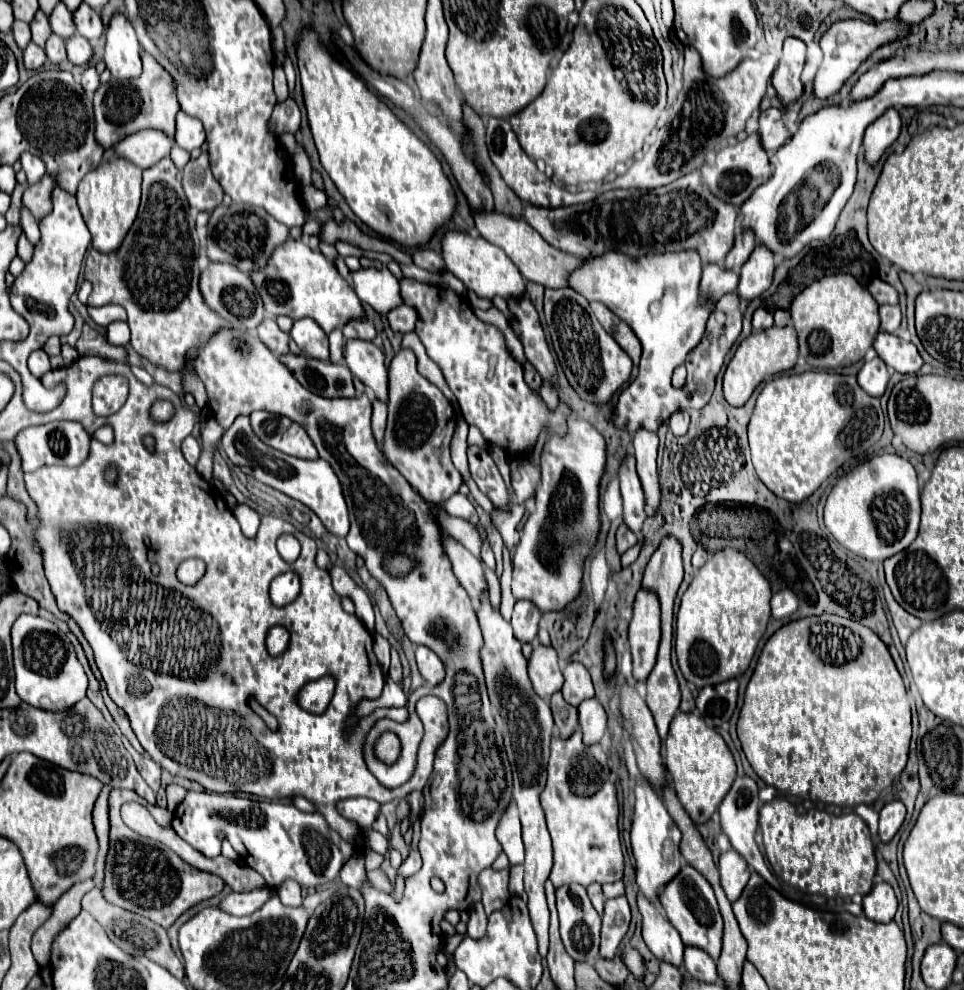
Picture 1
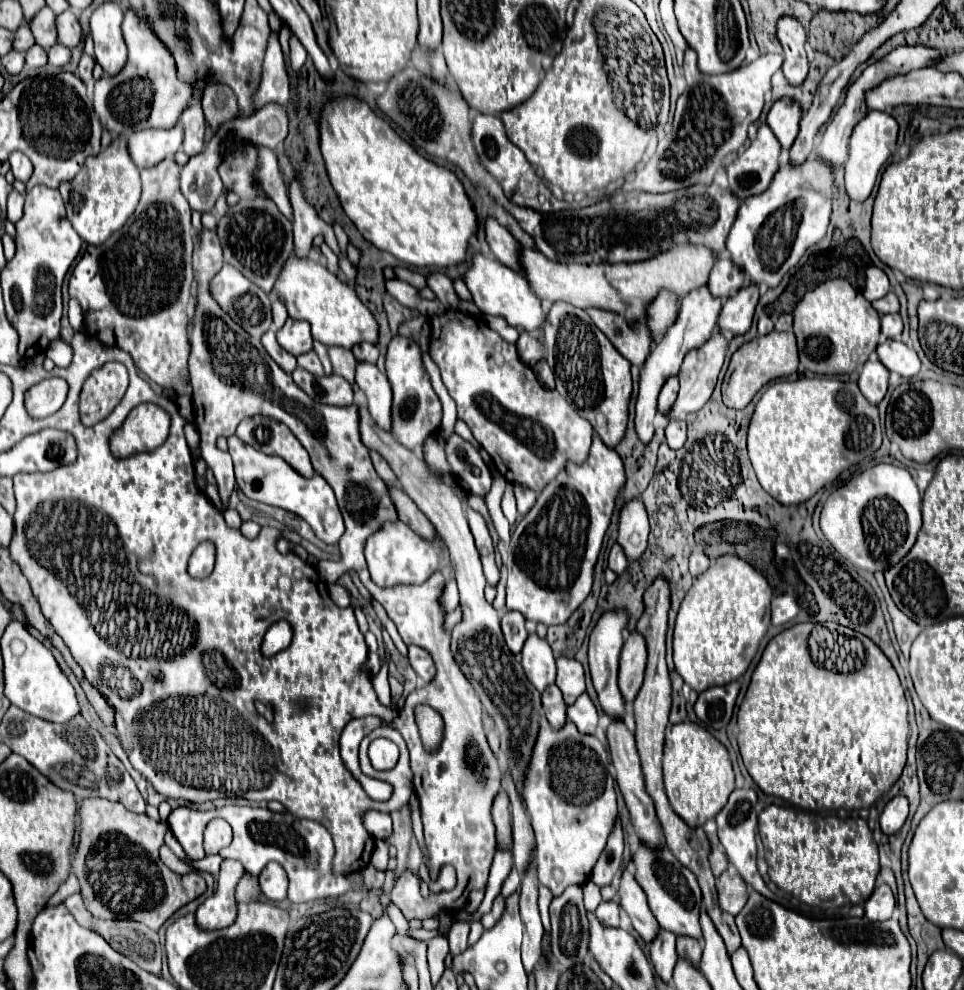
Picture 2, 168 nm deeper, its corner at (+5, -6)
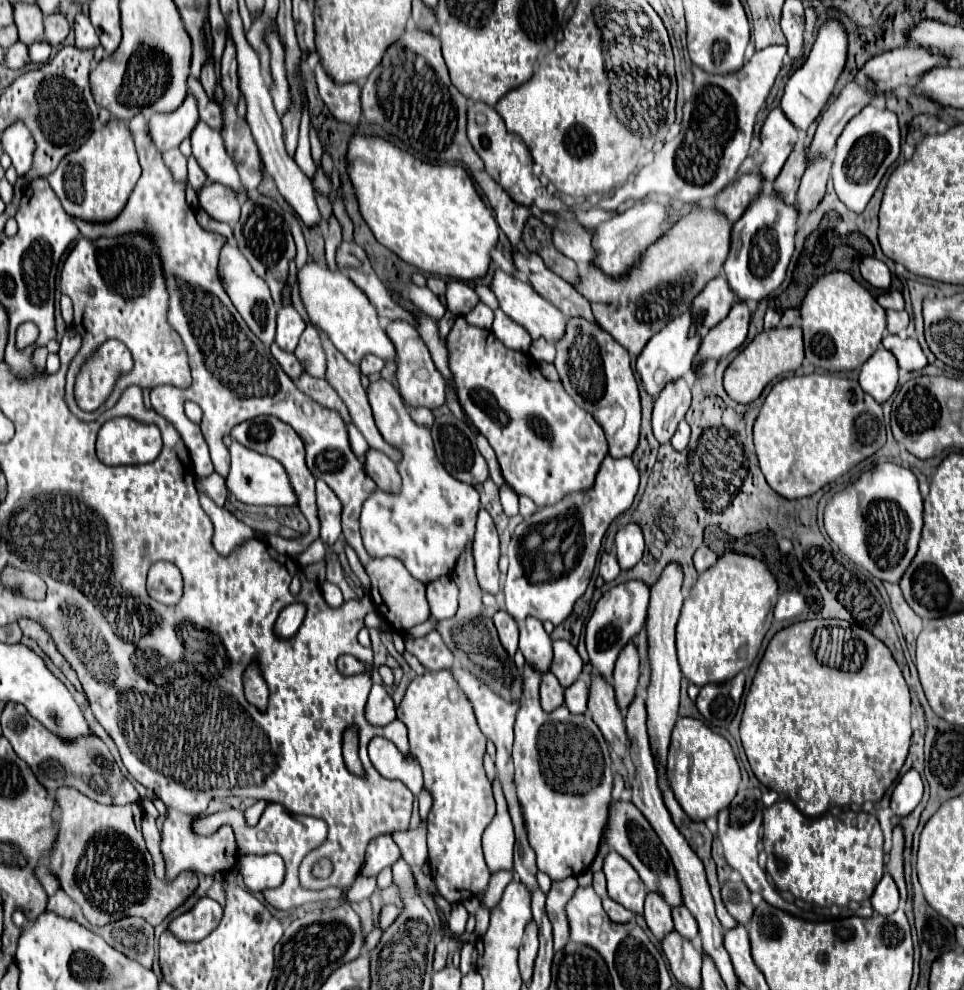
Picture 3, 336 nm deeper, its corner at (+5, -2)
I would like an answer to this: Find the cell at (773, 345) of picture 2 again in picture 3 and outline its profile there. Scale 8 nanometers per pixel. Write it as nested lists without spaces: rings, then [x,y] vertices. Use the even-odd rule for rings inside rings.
[[[800,326],[772,328],[766,332],[760,332],[726,368],[724,388],[728,396],[738,404],[750,404],[762,394],[768,382],[772,382],[780,374],[794,372],[796,368],[802,366],[802,360],[804,360],[804,342],[802,342]]]

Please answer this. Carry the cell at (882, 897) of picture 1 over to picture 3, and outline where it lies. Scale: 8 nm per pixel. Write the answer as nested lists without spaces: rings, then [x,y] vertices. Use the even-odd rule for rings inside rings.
[[[886,872],[874,890],[872,908],[874,908],[874,912],[888,916],[888,914],[894,914],[894,910],[898,910],[898,900],[900,900],[898,898],[898,886],[890,878],[890,874]]]

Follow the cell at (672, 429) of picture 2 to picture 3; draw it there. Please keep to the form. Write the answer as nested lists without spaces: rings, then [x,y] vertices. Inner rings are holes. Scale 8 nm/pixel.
[[[682,420],[680,426],[678,426],[678,430],[676,430],[674,436],[672,436],[672,446],[674,446],[674,450],[682,452],[682,450],[688,446],[688,440],[690,440],[690,426],[688,426],[686,420]]]

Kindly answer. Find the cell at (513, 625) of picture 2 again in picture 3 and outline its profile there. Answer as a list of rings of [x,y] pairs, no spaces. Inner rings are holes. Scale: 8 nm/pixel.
[[[496,612],[494,626],[498,630],[498,638],[500,638],[504,650],[510,656],[514,656],[514,652],[518,650],[518,624],[516,624],[516,620],[510,618],[510,614],[506,614],[506,612]]]

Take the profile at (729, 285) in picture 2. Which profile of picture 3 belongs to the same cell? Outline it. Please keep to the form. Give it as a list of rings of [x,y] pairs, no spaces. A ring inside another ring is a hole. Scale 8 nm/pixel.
[[[718,276],[706,284],[706,288],[696,296],[692,302],[692,316],[700,316],[700,332],[706,334],[710,328],[714,328],[718,322],[722,322],[732,304],[734,304],[734,294],[726,282],[724,276]]]

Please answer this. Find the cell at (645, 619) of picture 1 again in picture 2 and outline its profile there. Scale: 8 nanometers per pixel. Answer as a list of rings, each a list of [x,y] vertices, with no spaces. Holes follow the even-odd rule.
[[[634,630],[628,640],[624,642],[622,654],[620,654],[620,676],[618,684],[626,698],[626,704],[632,704],[644,678],[646,670],[646,644],[642,642],[642,636],[638,630]]]

